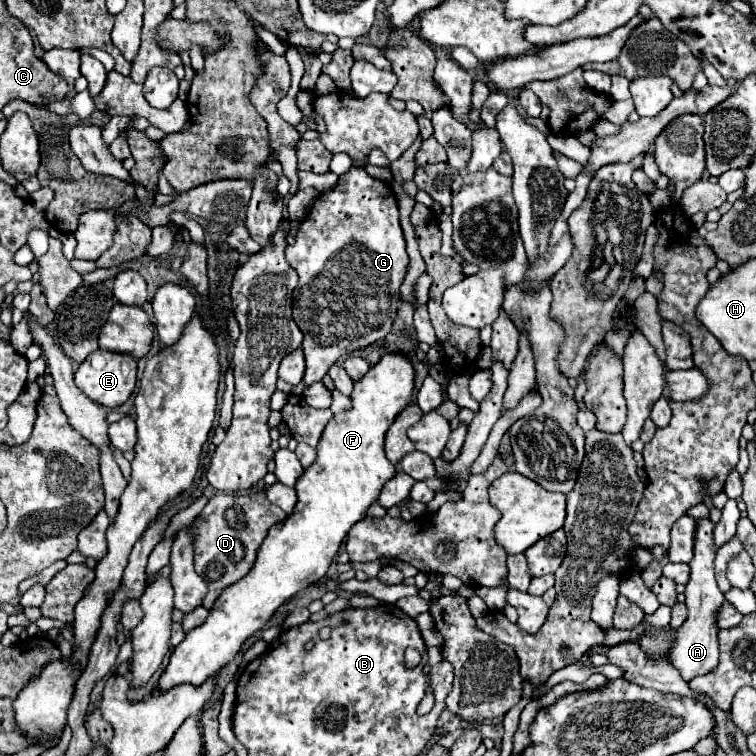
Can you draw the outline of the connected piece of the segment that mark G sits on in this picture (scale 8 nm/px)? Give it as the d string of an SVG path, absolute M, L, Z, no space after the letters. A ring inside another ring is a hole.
M352 166L340 176L332 190L322 192L316 198L294 244L286 248L286 260L300 276L292 300L294 322L304 334L302 350L306 356L306 372L302 382L308 386L322 380L328 374L328 368L336 364L342 354L378 342L394 324L400 304L398 294L408 272L410 258L406 254L406 242L398 222L398 204L392 188L386 182L368 176L362 166Z

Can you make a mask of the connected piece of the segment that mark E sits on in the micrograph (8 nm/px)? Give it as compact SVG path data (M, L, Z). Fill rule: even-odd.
M96 350L88 360L84 360L76 374L74 374L76 386L94 402L106 406L106 408L116 408L122 406L134 392L136 386L136 360L126 354L118 352L106 352L106 350Z

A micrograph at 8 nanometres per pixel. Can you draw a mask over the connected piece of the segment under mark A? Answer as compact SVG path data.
M698 518L696 520L696 542L694 542L694 558L690 560L690 582L686 584L686 606L688 606L688 618L678 628L676 644L670 650L670 664L678 668L682 678L688 682L694 676L708 674L718 664L718 624L716 624L716 610L720 610L720 604L724 602L724 592L720 592L716 578L714 578L714 556L716 556L716 544L712 542L714 522L710 518Z

